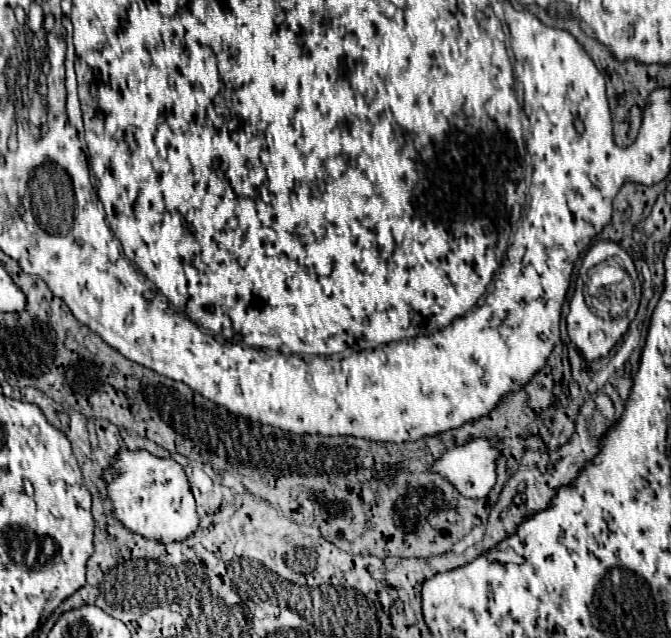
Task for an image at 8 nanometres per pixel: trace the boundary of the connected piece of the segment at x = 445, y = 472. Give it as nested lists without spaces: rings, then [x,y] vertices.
[[[471,439],[465,445],[453,447],[445,451],[445,455],[433,465],[433,471],[437,471],[441,477],[445,477],[463,497],[475,499],[475,497],[487,497],[495,483],[495,461],[497,455],[501,455],[493,441],[489,439]]]

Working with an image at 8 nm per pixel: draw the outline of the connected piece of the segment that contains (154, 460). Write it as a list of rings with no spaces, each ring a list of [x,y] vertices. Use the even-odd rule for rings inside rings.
[[[121,449],[115,461],[103,471],[103,479],[107,483],[107,497],[111,499],[113,515],[131,533],[167,545],[173,541],[185,541],[199,527],[193,493],[187,475],[177,461],[155,457],[145,449]]]

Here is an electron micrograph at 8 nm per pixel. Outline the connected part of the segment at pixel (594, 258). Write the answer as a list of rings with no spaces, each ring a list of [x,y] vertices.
[[[601,241],[601,243],[595,243],[595,245],[589,249],[589,253],[585,255],[583,267],[593,267],[593,265],[601,263],[603,259],[609,259],[609,257],[615,257],[615,255],[619,255],[619,259],[629,257],[629,255],[627,255],[617,243],[613,243],[613,241]]]

